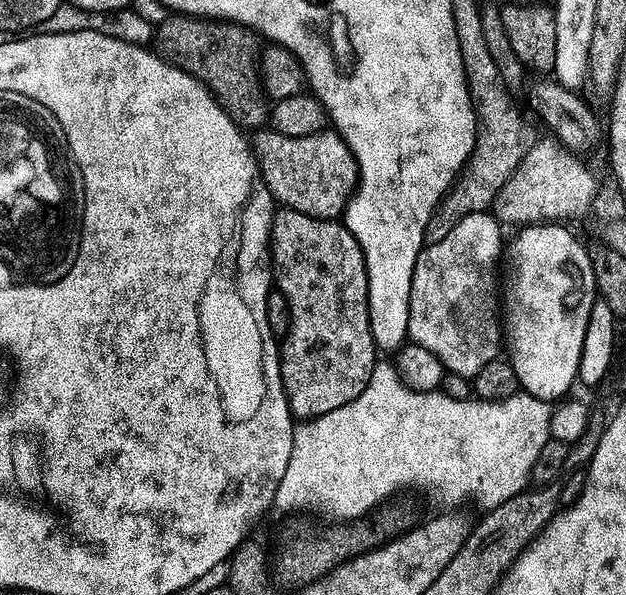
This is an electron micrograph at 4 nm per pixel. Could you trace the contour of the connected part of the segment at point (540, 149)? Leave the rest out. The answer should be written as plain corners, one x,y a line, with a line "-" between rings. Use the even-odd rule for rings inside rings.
557,140
544,141
529,150
524,157
520,168
512,174
503,186
503,193
499,194
494,208
496,207
497,218
503,223
516,225
537,225
543,223
572,223
584,218
592,209
598,191
598,183
591,171
582,163
583,160
571,155
568,150

